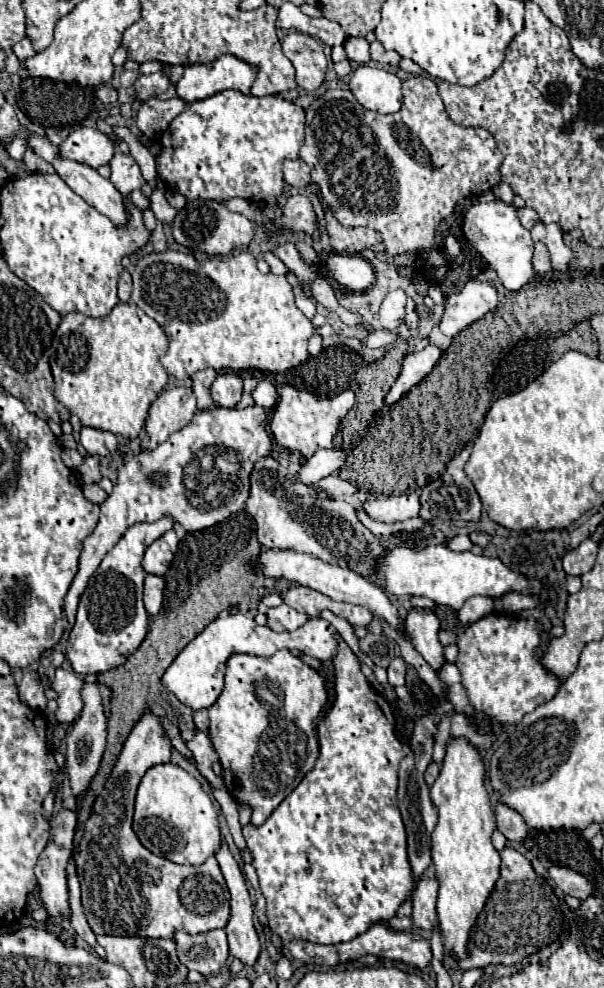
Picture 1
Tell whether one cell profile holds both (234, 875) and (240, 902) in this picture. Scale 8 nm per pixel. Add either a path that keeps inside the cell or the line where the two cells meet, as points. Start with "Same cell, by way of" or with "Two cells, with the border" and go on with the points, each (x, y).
Same cell, by way of (242, 889)

